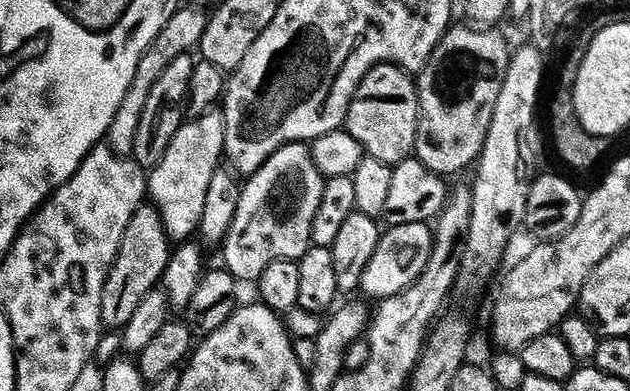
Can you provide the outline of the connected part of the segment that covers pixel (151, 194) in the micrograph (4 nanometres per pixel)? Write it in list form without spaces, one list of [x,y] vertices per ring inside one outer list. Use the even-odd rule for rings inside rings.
[[[215,108],[199,118],[183,121],[182,127],[172,136],[168,152],[156,169],[148,174],[148,198],[160,212],[167,234],[175,243],[193,239],[199,233],[204,216],[204,200],[208,200],[208,188],[212,176],[223,165],[226,152],[226,116]]]

